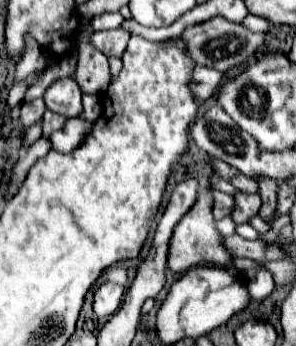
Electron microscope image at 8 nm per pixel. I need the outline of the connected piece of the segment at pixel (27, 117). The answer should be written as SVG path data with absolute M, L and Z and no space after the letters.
M22 103L20 105L20 121L22 121L22 125L30 127L32 123L40 121L44 111L46 111L44 103Z

